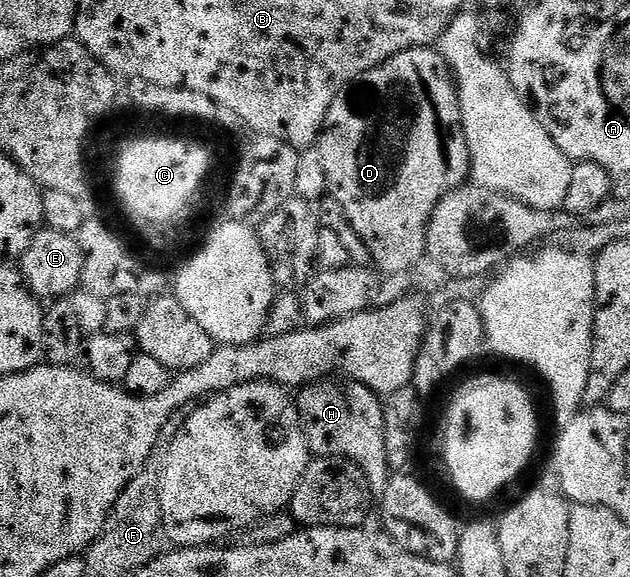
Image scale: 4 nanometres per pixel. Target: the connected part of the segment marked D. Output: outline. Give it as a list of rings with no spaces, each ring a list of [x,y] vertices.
[[[438,47],[410,48],[393,58],[389,58],[381,66],[369,70],[360,80],[355,80],[337,98],[333,98],[333,106],[329,106],[329,114],[323,123],[323,131],[320,132],[317,141],[317,149],[321,154],[321,162],[324,163],[325,178],[327,179],[327,192],[344,208],[344,214],[351,223],[353,230],[360,235],[361,241],[369,248],[372,254],[374,267],[380,273],[407,272],[419,259],[427,256],[426,236],[430,218],[437,204],[451,191],[468,183],[471,175],[471,159],[469,158],[469,146],[463,133],[461,120],[461,106],[459,105],[459,91],[455,89],[455,77],[447,60]]]

